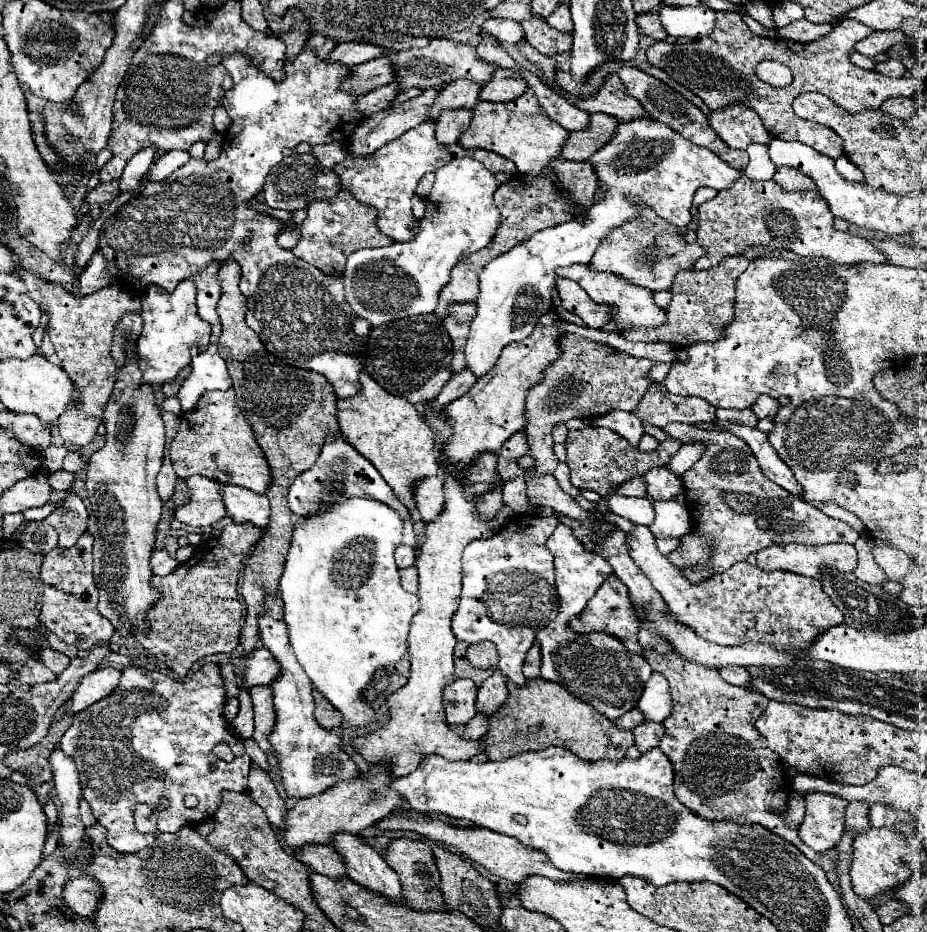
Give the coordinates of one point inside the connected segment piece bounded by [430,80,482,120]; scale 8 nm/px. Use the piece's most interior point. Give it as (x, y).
(461, 93)

